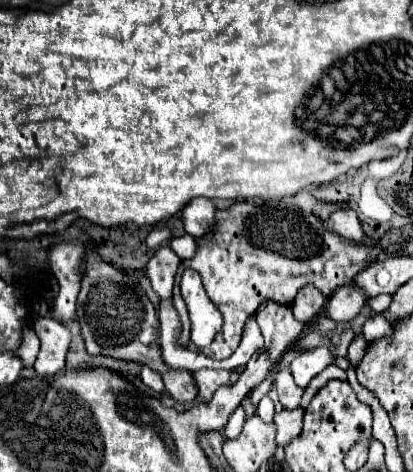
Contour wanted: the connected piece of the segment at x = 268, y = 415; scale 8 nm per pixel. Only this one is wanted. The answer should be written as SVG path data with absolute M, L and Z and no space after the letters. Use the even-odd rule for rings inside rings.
M263 397L261 401L259 401L259 405L257 405L257 413L259 413L259 417L263 419L263 421L273 421L273 415L275 415L275 407L273 407L273 401L269 399L269 397Z

